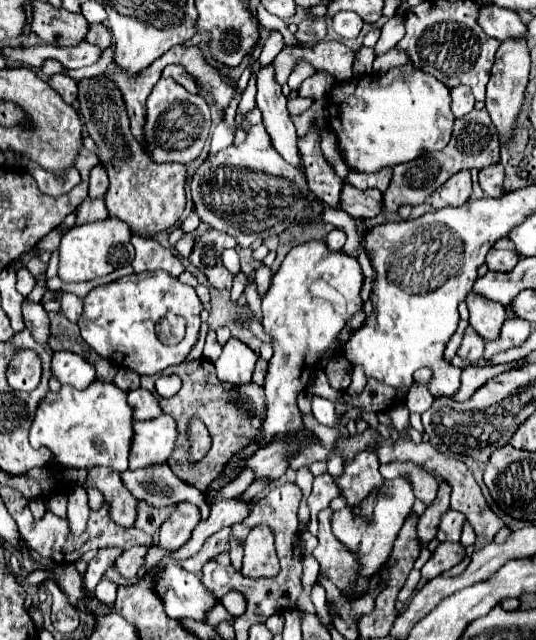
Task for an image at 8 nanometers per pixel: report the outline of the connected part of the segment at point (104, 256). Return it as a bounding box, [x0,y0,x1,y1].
[58,218,134,282]

